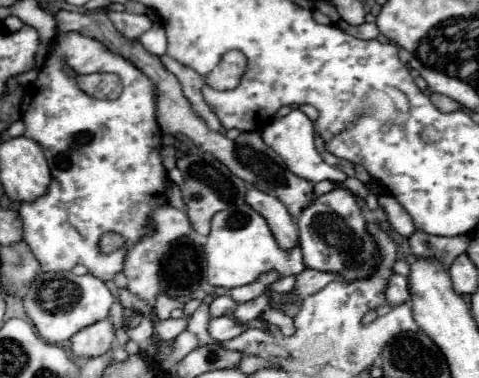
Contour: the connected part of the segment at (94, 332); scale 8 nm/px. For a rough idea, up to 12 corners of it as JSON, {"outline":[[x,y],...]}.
{"outline":[[103,319],[75,333],[79,359],[107,353],[115,341],[113,323]]}

